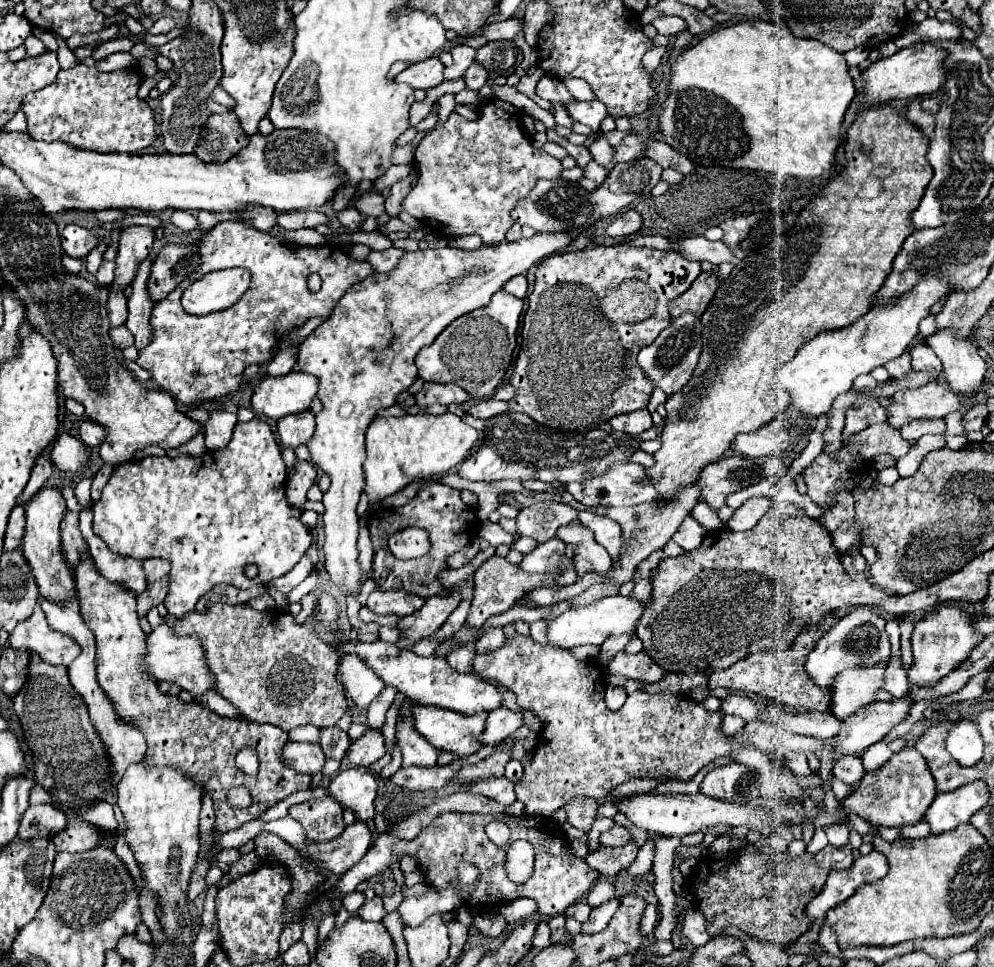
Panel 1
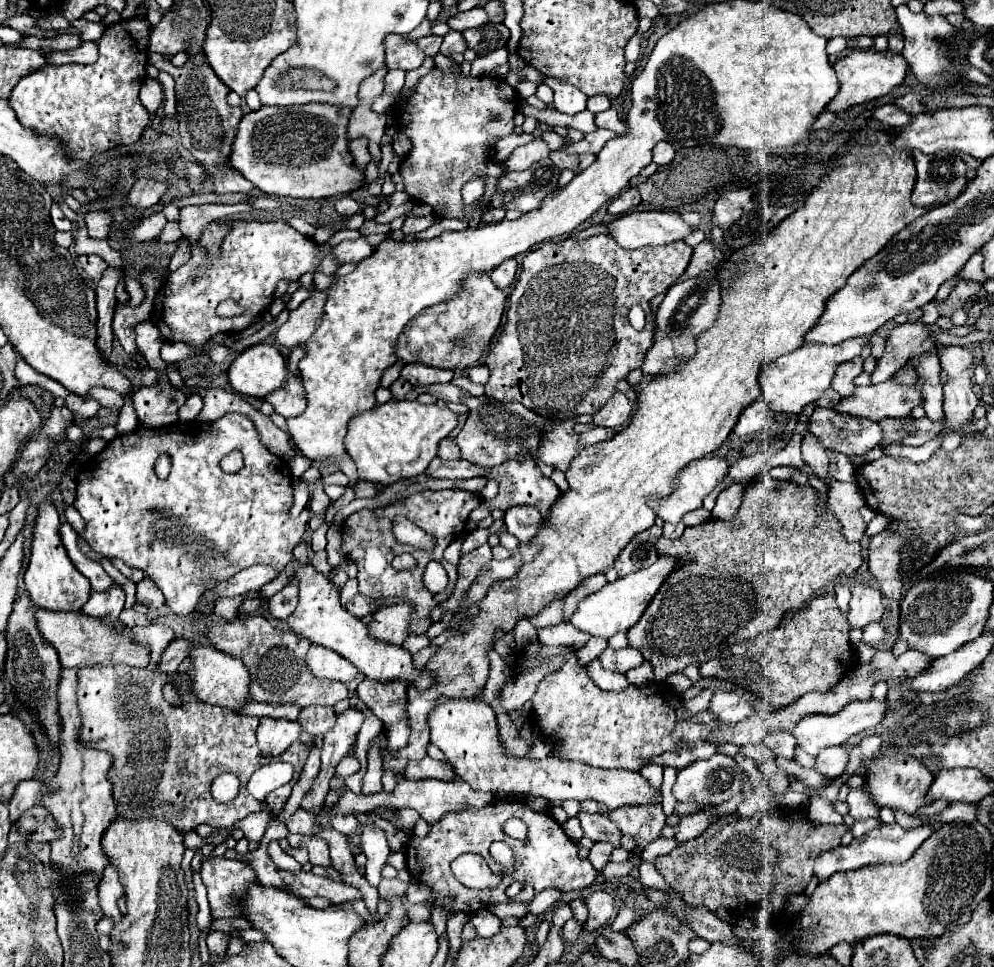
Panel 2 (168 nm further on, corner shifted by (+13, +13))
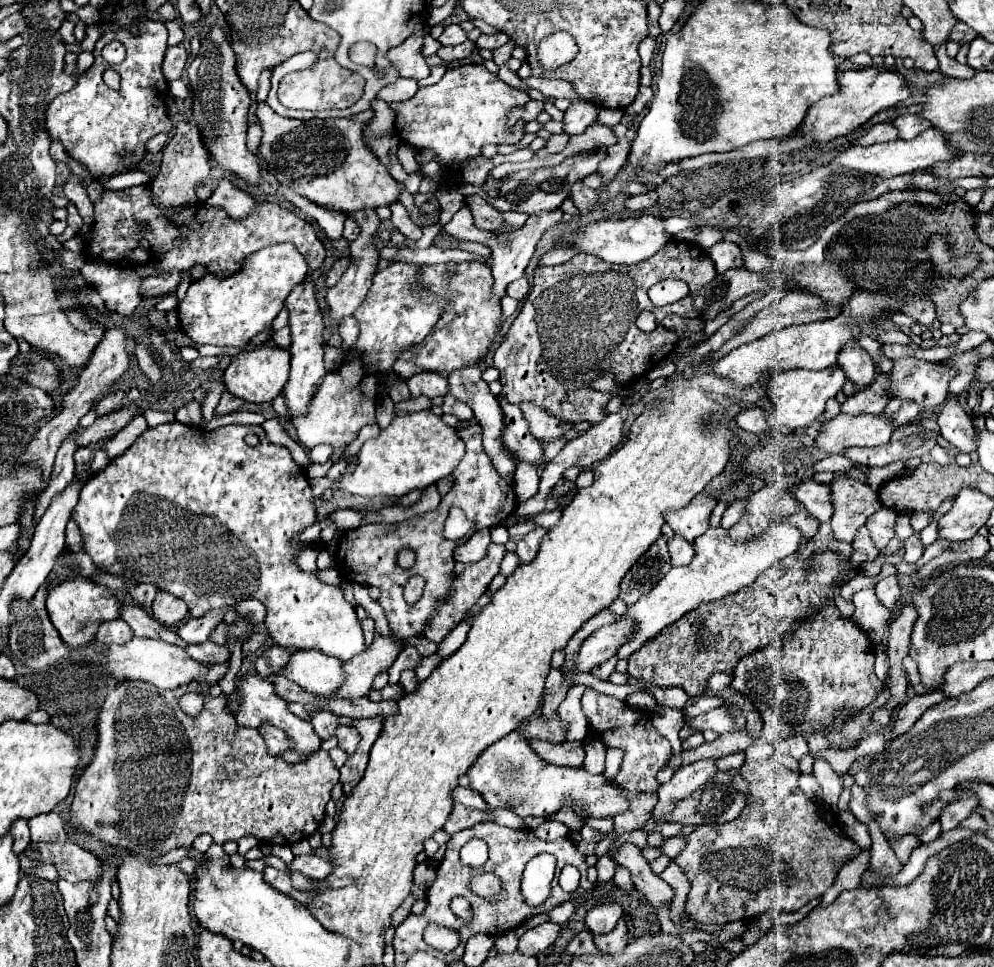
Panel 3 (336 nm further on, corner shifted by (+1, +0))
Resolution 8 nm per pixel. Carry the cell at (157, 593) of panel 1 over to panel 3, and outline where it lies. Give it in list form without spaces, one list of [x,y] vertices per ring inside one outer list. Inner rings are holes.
[[[156,592],[156,598],[152,602],[152,616],[164,626],[172,626],[188,616],[188,606],[170,592]]]

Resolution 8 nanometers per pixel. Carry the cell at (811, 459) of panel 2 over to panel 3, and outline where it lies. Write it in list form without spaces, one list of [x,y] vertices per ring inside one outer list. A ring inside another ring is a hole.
[[[836,474],[830,486],[830,500],[834,506],[830,526],[838,540],[852,542],[858,528],[866,524],[866,518],[874,514],[882,504],[878,500],[878,494],[868,484],[850,474]]]

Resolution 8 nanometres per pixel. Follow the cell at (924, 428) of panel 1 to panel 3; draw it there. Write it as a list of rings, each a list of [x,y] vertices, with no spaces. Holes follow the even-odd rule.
[[[946,398],[946,402],[940,406],[940,412],[938,412],[936,422],[940,426],[940,434],[950,444],[954,444],[958,450],[962,450],[966,454],[970,454],[970,452],[976,450],[974,428],[972,428],[970,416],[962,408],[962,402],[960,400]]]

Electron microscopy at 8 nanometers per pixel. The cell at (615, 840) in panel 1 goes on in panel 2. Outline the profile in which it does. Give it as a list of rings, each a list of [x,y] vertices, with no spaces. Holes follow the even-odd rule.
[[[654,801],[644,805],[624,805],[620,809],[610,811],[608,817],[622,829],[622,833],[632,835],[642,847],[660,837],[660,831],[666,825],[662,805]]]

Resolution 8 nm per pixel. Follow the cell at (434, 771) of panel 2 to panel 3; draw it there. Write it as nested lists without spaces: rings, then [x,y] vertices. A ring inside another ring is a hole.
[[[456,786],[456,788],[454,788],[452,800],[454,800],[454,802],[460,802],[460,804],[464,804],[464,806],[468,806],[468,808],[480,808],[480,810],[486,808],[486,802],[482,800],[482,796],[480,796],[476,790],[462,788],[462,786]]]

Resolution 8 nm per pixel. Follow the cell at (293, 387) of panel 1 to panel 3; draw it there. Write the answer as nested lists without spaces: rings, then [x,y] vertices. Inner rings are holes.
[[[264,346],[250,352],[240,352],[232,358],[230,366],[224,372],[226,390],[236,398],[248,400],[254,404],[272,402],[282,392],[282,386],[286,384],[286,378],[288,378],[288,370],[290,370],[290,352],[278,346]]]

